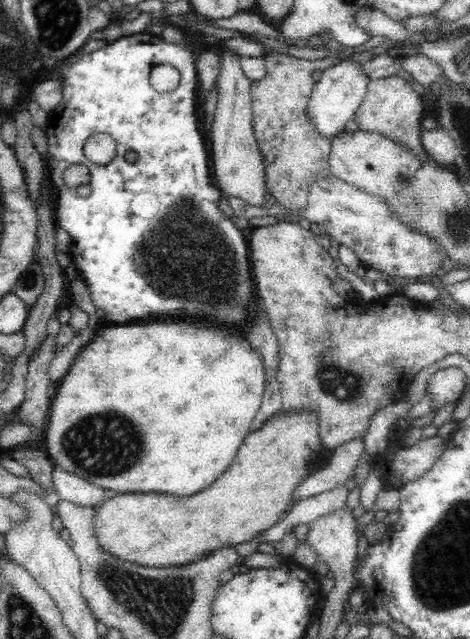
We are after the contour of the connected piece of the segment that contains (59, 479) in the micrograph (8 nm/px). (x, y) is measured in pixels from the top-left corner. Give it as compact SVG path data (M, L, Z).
M55 466L52 472L52 482L59 498L82 507L95 507L103 502L103 489L91 484L85 479L65 472L60 466Z

